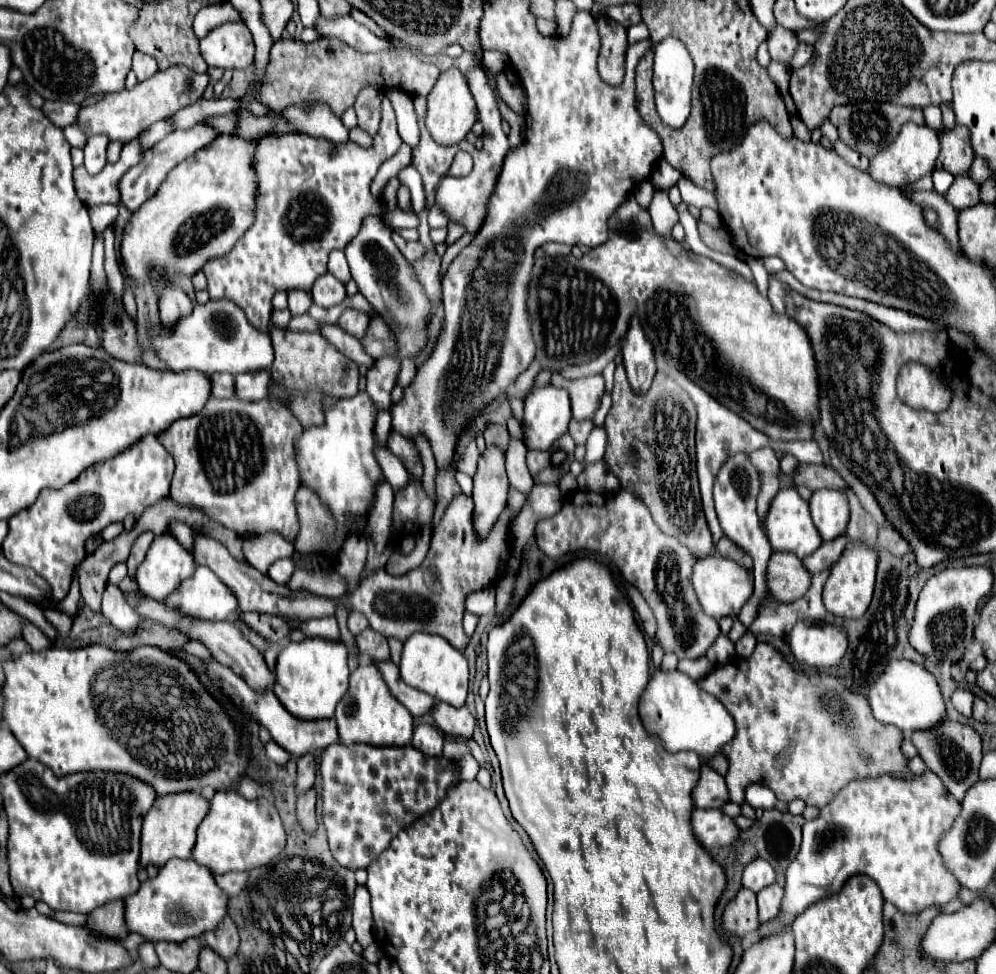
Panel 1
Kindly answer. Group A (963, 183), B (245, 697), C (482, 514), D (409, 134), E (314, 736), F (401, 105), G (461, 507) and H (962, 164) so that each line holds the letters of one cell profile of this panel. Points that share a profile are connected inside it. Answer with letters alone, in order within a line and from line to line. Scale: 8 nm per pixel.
A
B E
C
D F
G
H

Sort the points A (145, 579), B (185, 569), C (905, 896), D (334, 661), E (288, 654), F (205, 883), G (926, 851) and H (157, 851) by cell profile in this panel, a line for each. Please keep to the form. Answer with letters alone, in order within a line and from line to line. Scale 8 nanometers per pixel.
A B
C G
D E
F
H

